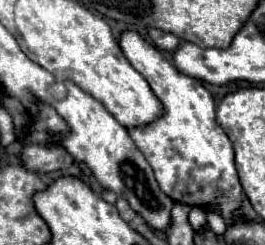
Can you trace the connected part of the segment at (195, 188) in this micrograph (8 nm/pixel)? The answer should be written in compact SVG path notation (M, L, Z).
M123 32L119 44L125 58L139 74L143 74L165 108L163 118L149 126L129 130L135 146L151 164L159 188L179 204L217 208L227 228L233 226L233 216L241 208L245 194L235 170L233 142L215 122L215 100L211 92L199 80L195 82L195 78L177 72L177 68L137 32Z

